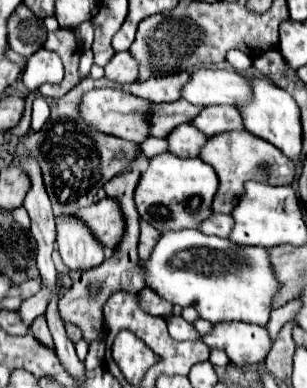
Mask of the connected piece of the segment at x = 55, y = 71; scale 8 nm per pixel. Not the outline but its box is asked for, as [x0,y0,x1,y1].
[22,49,64,93]

